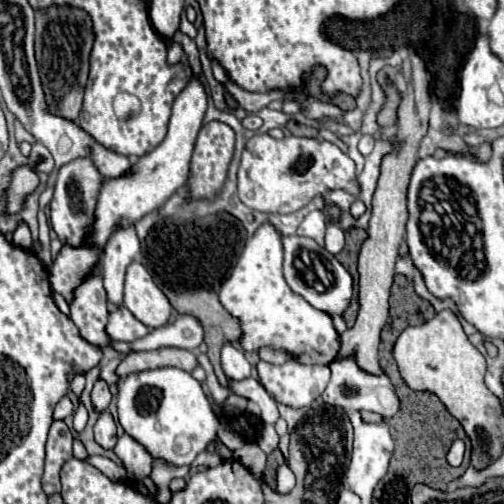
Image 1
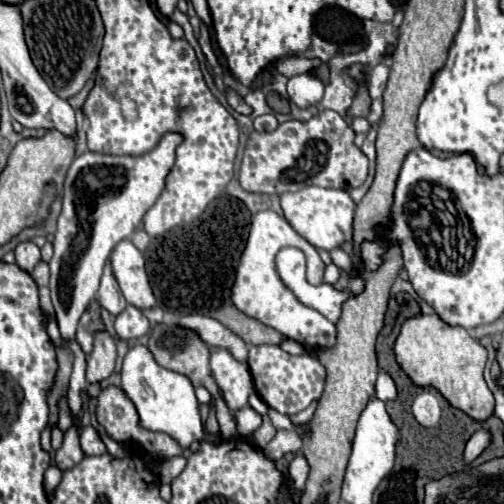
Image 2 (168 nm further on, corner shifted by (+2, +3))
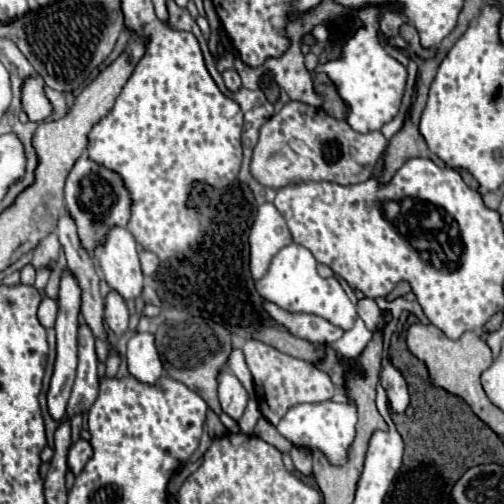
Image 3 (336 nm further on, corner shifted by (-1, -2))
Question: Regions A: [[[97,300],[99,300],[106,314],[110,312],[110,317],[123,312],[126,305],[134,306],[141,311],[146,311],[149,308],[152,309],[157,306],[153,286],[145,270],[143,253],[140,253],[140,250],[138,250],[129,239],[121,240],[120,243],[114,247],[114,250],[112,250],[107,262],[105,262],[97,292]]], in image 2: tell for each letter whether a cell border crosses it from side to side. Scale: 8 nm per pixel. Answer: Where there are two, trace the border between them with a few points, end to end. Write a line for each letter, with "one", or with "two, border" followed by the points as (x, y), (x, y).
A: two, border (109, 259), (113, 275), (127, 304)

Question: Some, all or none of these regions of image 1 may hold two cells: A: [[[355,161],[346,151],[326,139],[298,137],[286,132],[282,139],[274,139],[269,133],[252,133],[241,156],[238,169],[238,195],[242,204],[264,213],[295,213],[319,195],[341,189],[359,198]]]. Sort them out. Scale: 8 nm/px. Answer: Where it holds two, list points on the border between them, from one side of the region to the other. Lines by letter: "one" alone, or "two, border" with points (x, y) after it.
A: one

